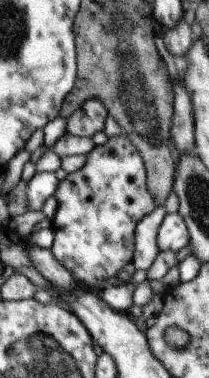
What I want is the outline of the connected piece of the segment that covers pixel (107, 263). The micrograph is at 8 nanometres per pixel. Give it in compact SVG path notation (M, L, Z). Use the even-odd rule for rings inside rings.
M121 132L108 137L102 146L94 146L85 154L84 162L80 169L68 173L56 185L53 196L57 206L50 218L53 241L49 249L76 284L100 292L102 289L96 285L98 279L115 276L124 264L131 262L136 223L144 215L149 215L155 204L145 187L146 173L142 159L126 134Z

